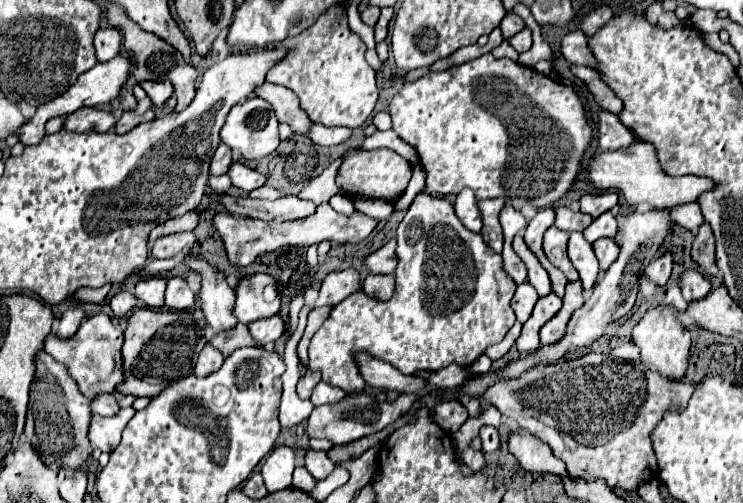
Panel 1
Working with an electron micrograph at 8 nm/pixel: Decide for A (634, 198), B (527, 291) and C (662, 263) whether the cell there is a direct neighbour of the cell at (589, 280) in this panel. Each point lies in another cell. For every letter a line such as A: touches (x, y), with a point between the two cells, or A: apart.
A: apart
B: apart
C: apart

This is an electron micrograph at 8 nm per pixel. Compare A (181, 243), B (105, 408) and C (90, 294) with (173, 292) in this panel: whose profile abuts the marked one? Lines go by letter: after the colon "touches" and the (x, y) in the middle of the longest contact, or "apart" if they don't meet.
A: apart
B: apart
C: apart

